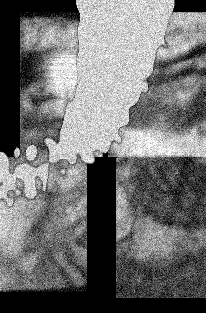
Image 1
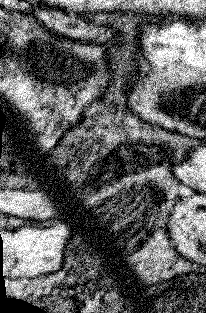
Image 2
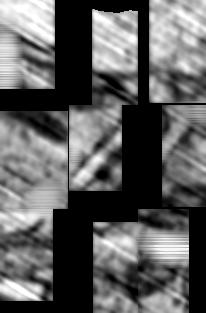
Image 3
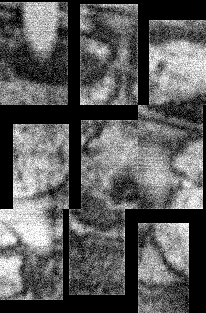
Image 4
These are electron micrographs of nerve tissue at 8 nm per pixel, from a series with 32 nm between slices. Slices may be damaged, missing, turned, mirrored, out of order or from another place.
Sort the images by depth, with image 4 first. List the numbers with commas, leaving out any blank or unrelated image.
4, 2, 1, 3

